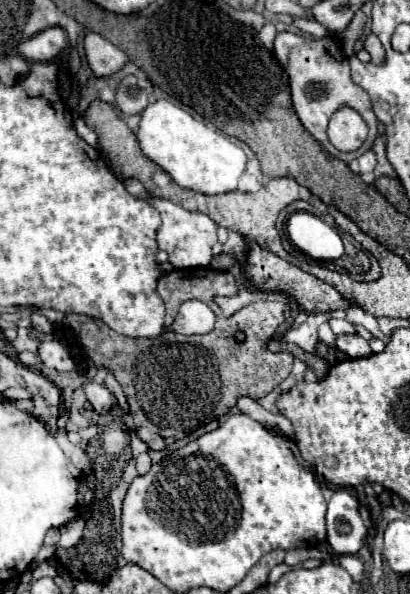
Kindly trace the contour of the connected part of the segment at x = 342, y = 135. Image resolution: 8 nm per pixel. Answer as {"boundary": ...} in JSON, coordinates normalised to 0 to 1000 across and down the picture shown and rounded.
{"boundary":[[[834,177],[800,210],[805,241],[829,254],[868,254],[883,244],[883,197],[859,184]]]}

